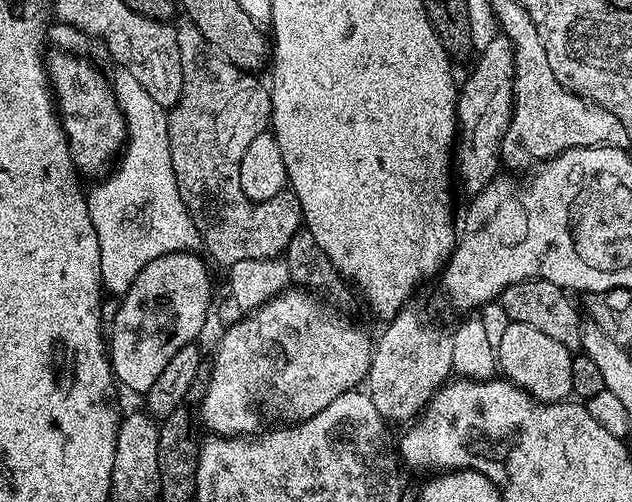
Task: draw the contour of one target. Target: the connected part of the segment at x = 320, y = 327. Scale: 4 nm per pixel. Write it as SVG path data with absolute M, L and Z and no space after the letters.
M290 287L284 290L275 297L262 305L261 308L256 308L248 314L242 315L239 323L228 325L224 330L225 333L221 336L221 341L217 344L217 353L213 356L213 373L209 376L209 385L205 388L205 397L201 400L201 416L199 412L199 420L206 424L210 429L210 433L219 436L243 436L248 437L250 434L256 433L262 427L261 412L257 409L257 403L260 400L266 400L267 403L273 404L277 400L277 392L285 399L285 408L293 416L298 416L298 421L309 421L315 413L323 410L325 406L331 404L345 391L360 389L366 383L369 367L371 366L371 358L373 357L373 346L375 343L374 337L368 336L363 329L357 324L352 324L349 320L340 320L333 312L328 312L323 305L320 304L318 297L312 291L302 290L300 287Z

